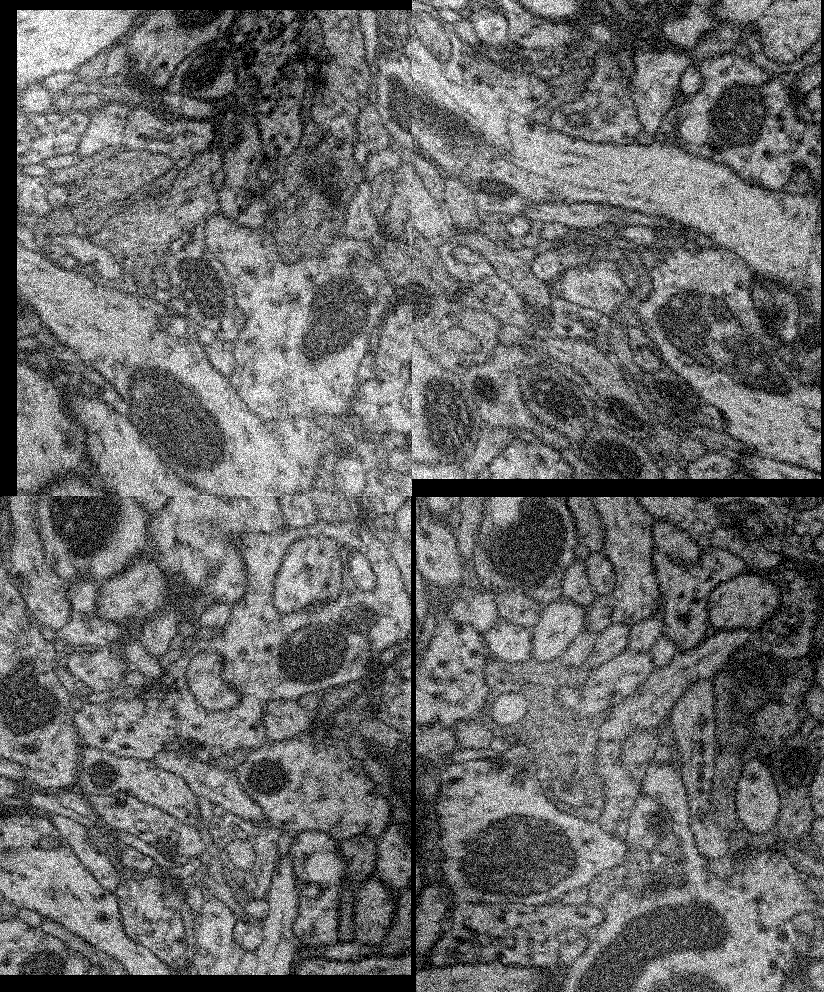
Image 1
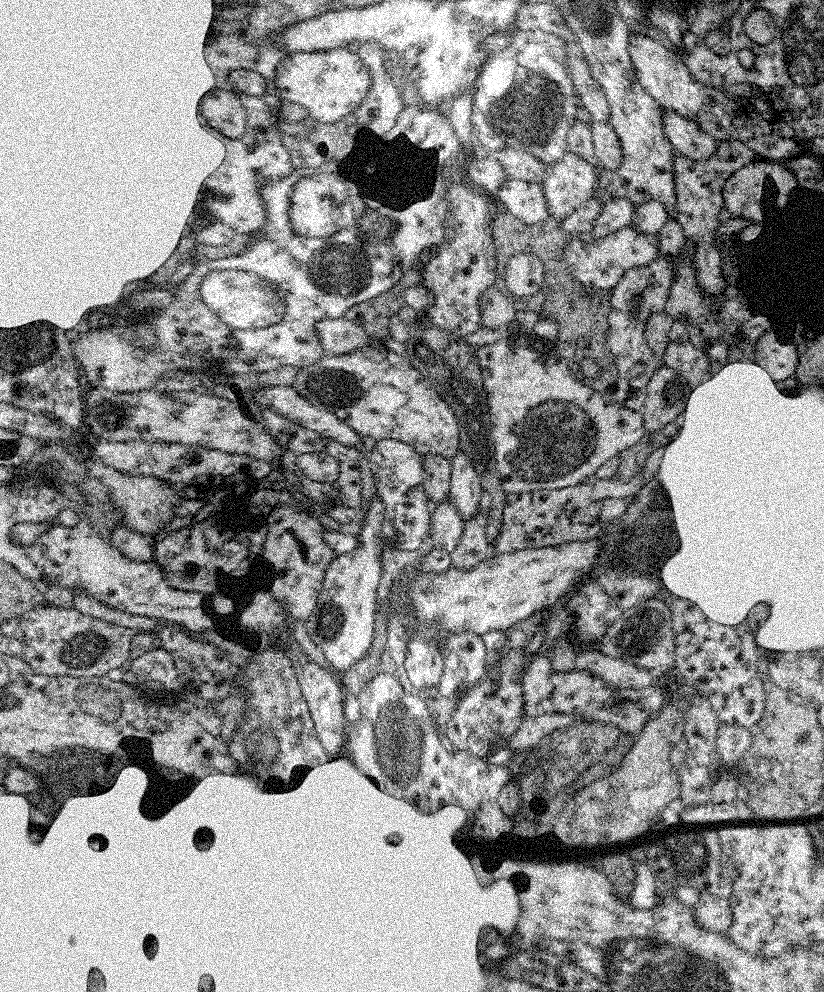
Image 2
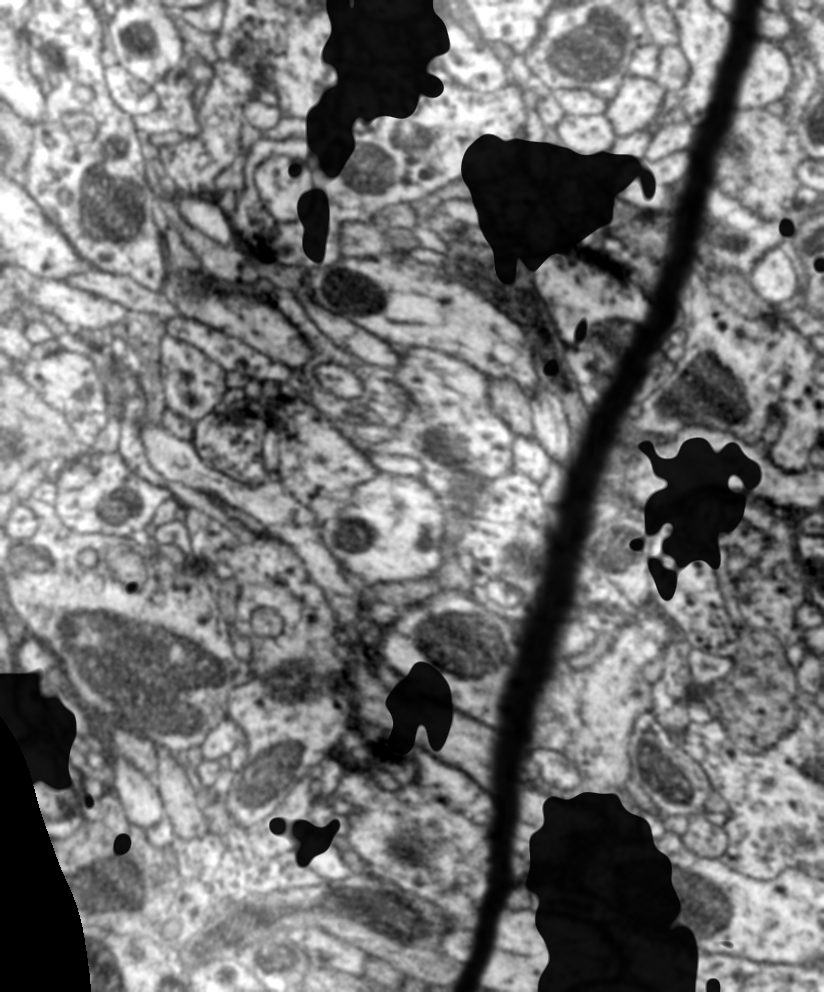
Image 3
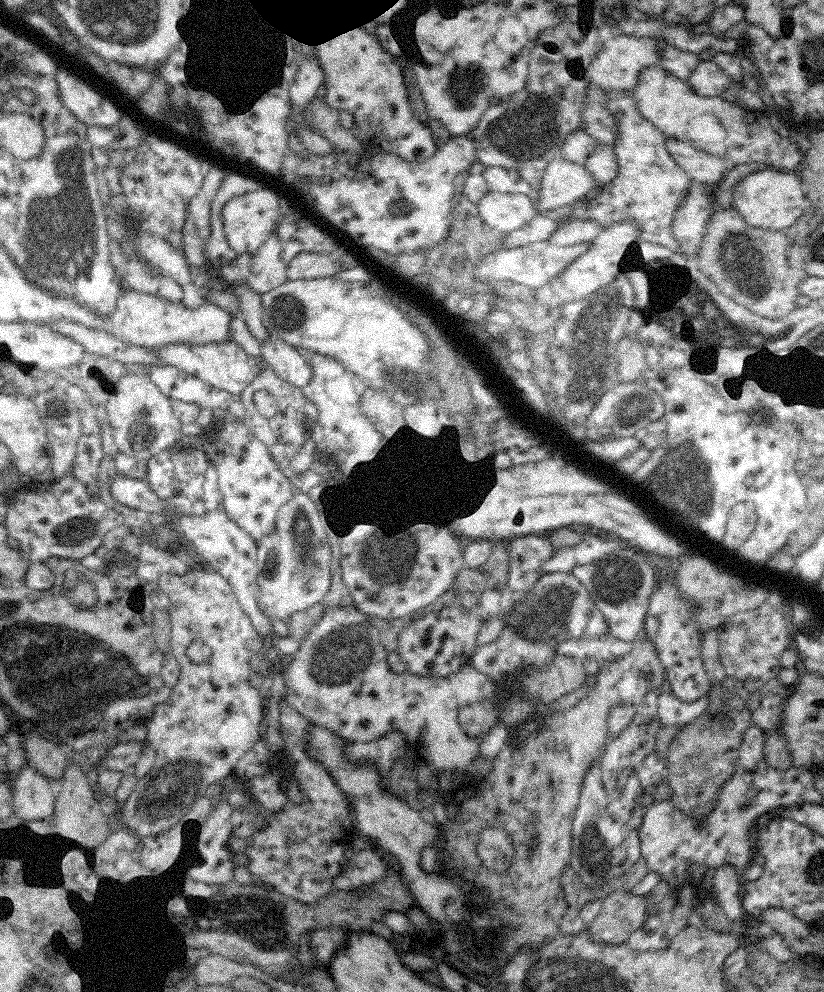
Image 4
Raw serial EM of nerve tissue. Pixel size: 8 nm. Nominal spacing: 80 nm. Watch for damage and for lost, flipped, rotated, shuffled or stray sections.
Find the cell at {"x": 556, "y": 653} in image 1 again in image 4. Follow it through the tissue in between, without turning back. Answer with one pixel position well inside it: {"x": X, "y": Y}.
{"x": 566, "y": 182}

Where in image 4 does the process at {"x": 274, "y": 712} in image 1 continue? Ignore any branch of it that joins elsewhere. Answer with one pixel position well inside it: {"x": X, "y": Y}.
{"x": 307, "y": 266}

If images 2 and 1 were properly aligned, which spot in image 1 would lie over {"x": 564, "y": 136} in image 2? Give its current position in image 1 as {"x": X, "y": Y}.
{"x": 563, "y": 576}

